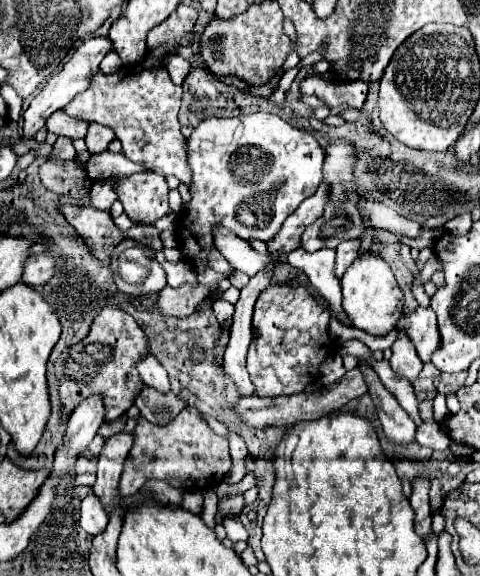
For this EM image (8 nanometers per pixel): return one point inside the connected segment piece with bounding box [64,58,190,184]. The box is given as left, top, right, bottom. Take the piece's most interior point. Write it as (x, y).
(140, 103)

